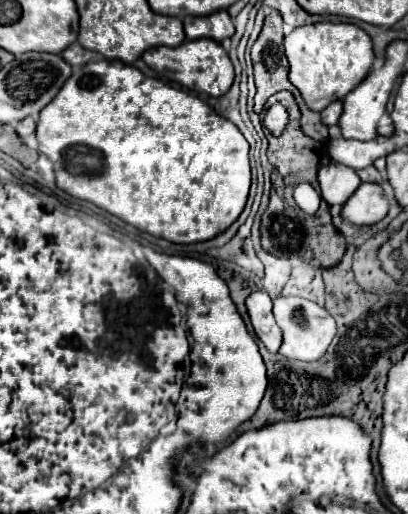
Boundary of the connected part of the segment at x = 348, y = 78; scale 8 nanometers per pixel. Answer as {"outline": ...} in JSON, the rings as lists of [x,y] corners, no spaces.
{"outline":[[[314,23],[296,27],[284,37],[286,57],[290,61],[290,81],[302,93],[312,111],[322,111],[328,103],[350,93],[372,69],[374,51],[366,31],[352,23]]]}

